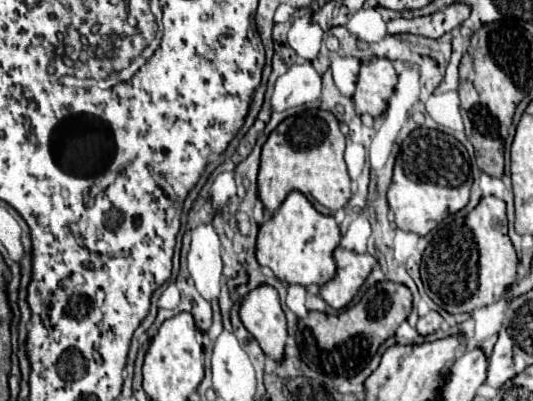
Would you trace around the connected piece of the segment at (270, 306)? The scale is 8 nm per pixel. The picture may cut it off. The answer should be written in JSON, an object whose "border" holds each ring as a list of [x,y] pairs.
{"border":[[[269,285],[253,289],[253,293],[249,293],[241,303],[239,315],[245,329],[259,341],[263,353],[275,363],[281,363],[287,339],[287,321],[277,291]]]}

